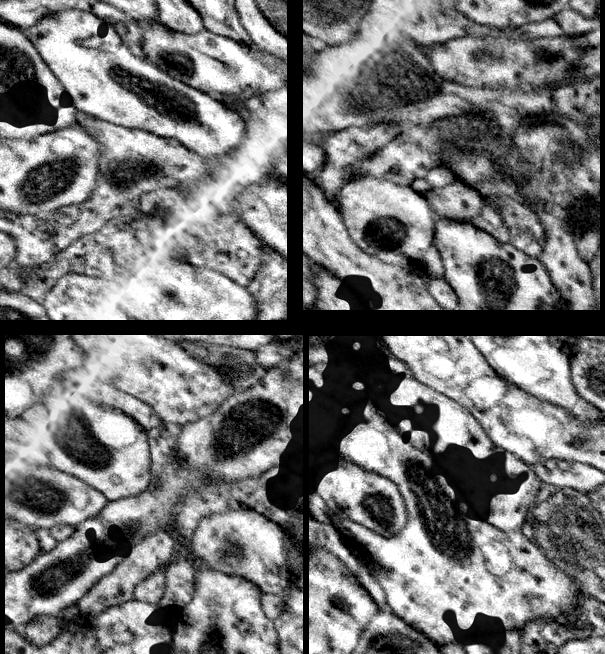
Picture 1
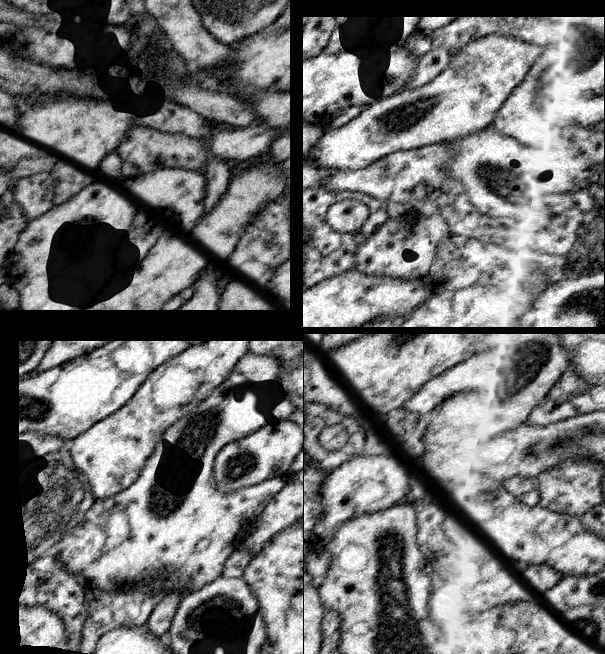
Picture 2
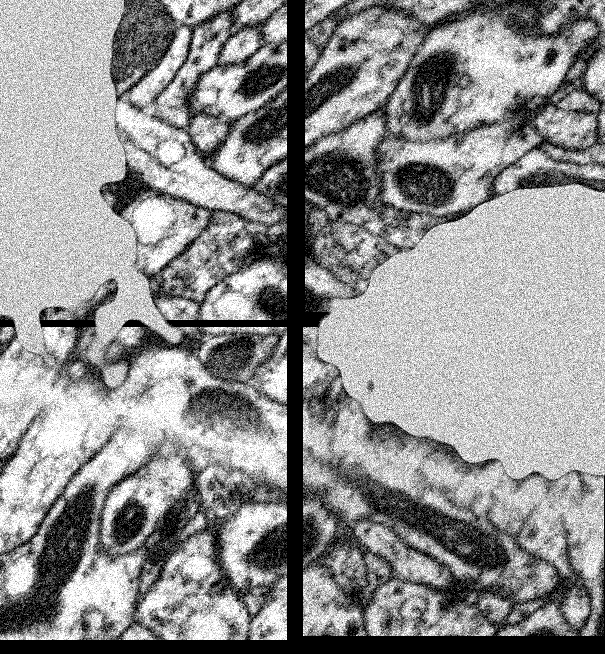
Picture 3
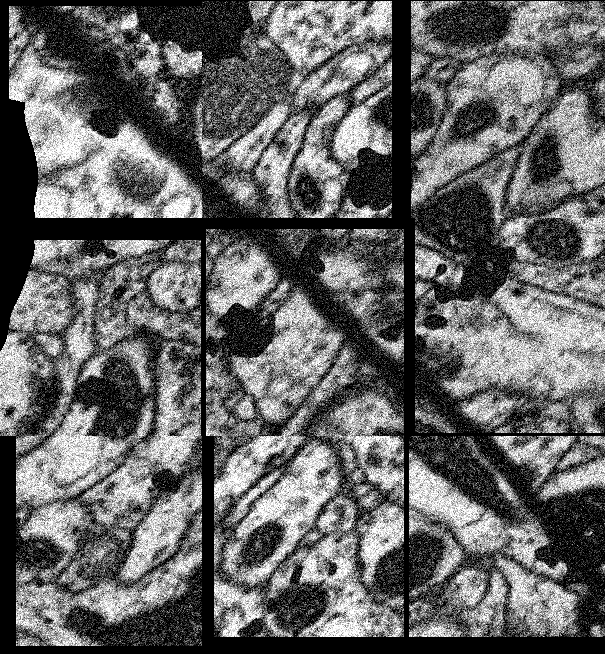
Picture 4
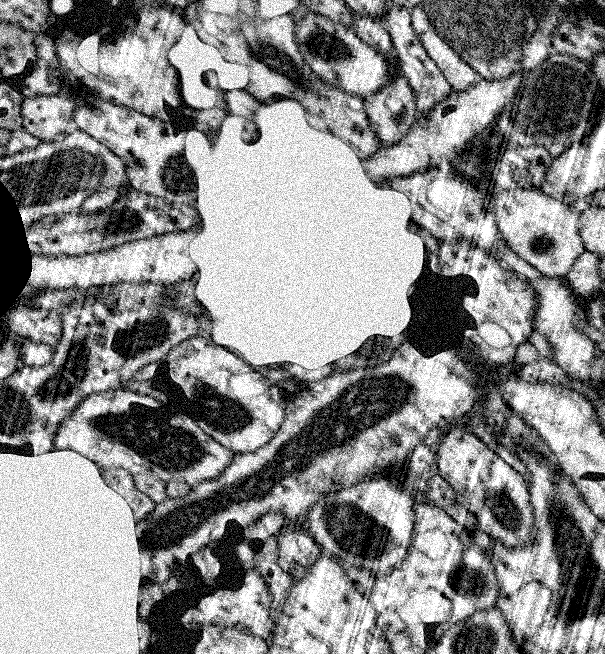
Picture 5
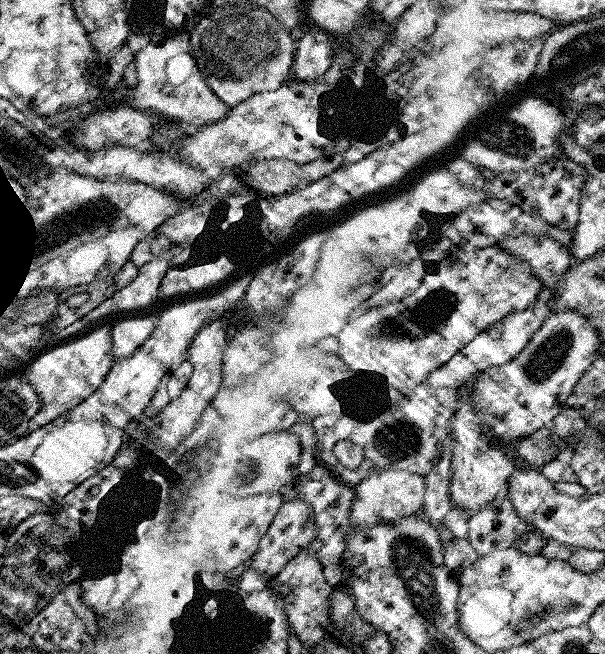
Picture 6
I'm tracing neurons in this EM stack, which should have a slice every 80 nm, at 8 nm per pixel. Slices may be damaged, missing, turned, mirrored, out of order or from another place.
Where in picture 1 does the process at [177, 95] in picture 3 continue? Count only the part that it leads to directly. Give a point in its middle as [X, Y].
[215, 2]

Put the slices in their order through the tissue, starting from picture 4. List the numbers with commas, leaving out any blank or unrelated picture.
4, 5, 3, 1, 2, 6

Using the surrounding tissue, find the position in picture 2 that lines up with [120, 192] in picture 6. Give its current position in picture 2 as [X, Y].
[101, 104]

